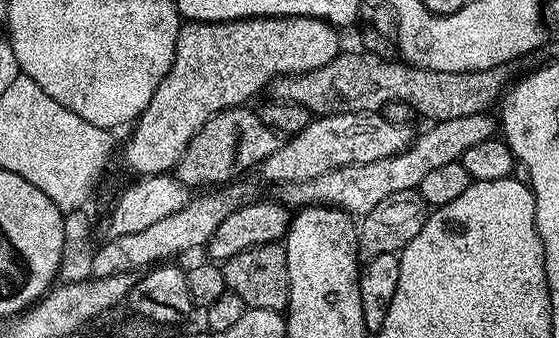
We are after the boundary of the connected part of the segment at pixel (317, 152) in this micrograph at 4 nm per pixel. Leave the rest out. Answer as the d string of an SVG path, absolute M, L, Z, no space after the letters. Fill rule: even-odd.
M335 113L329 117L316 117L305 129L280 144L278 151L264 161L262 172L276 187L318 179L318 175L326 175L338 167L374 163L374 159L386 159L402 152L414 140L412 131L412 125L386 123L380 113Z

